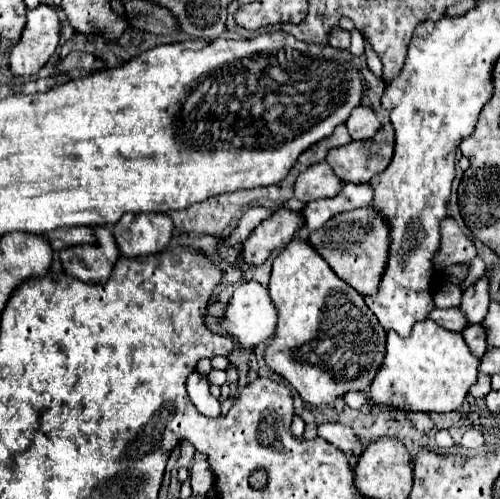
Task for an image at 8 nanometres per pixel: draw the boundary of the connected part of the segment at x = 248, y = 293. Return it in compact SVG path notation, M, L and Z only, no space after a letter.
M250 280L250 282L244 282L244 284L240 284L240 286L236 288L232 300L228 302L226 316L224 316L224 320L220 322L220 326L224 326L224 328L228 330L228 334L234 336L234 340L240 342L240 346L244 346L244 348L254 348L254 346L258 346L260 342L272 338L272 334L274 334L274 330L276 330L276 322L278 322L278 308L276 308L276 304L272 302L268 290L266 290L262 284Z

